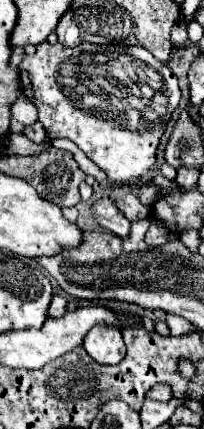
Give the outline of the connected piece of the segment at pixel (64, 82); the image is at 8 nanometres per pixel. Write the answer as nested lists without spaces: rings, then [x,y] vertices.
[[[42,42],[32,56],[24,54],[18,72],[22,92],[38,108],[38,120],[46,128],[48,138],[72,140],[114,184],[126,184],[152,172],[158,142],[180,102],[180,88],[172,70],[160,64],[146,48],[126,44],[78,44],[68,48],[60,42]]]

